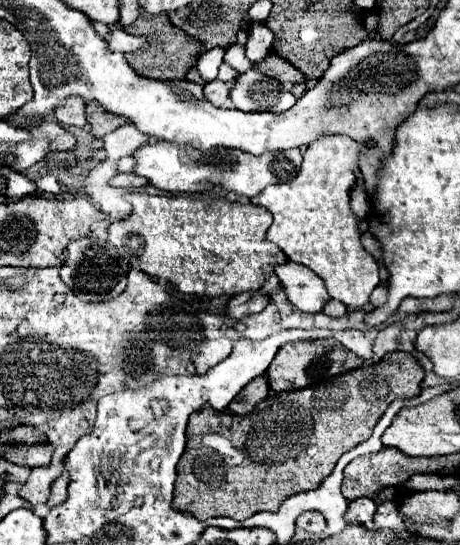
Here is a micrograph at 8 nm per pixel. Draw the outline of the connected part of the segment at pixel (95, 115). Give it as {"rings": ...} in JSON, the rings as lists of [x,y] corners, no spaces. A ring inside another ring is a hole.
{"rings":[[[88,102],[86,118],[88,118],[88,124],[92,126],[92,134],[96,138],[104,138],[108,132],[112,132],[112,130],[116,130],[116,128],[130,122],[126,116],[112,114],[112,112],[100,108],[96,102]]]}

